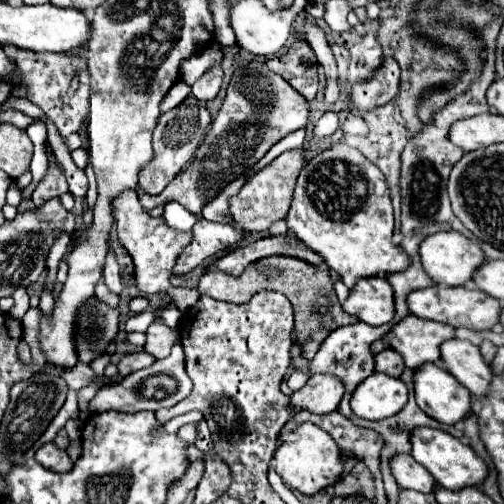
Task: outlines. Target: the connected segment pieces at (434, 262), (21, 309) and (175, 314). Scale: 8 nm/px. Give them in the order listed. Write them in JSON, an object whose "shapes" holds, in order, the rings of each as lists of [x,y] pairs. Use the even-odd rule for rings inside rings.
{"shapes":[[[[438,231],[438,233],[428,235],[420,243],[418,251],[420,251],[422,267],[428,273],[428,277],[438,285],[450,285],[450,287],[464,285],[466,281],[470,281],[474,275],[472,271],[484,261],[484,253],[478,247],[478,243],[456,231]]],[[[18,289],[18,291],[14,291],[12,299],[14,299],[14,307],[12,307],[8,313],[10,313],[10,317],[14,317],[14,319],[22,321],[22,317],[24,317],[24,315],[26,315],[26,311],[30,309],[26,289]]],[[[168,307],[162,311],[162,319],[166,321],[166,325],[170,325],[174,331],[178,329],[178,323],[180,323],[180,317],[182,317],[182,311],[178,307]]]]}

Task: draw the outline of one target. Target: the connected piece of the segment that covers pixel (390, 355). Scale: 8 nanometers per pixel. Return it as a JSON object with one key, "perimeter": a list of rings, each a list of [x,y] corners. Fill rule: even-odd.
{"perimeter":[[[384,349],[382,353],[378,353],[374,357],[374,369],[380,371],[380,373],[386,373],[390,377],[400,377],[404,363],[402,363],[402,357],[396,351]]]}

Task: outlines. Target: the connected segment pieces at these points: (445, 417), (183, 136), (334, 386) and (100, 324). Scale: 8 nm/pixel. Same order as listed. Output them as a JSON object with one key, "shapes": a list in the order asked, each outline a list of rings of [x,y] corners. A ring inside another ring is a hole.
{"shapes":[[[[436,363],[414,369],[412,383],[418,407],[436,421],[452,425],[470,413],[470,391]]],[[[188,95],[178,107],[158,117],[154,129],[154,157],[140,171],[140,185],[146,193],[150,195],[162,193],[164,187],[186,167],[186,163],[192,159],[194,151],[202,143],[208,125],[210,125],[210,111],[198,99],[194,99],[194,95]]],[[[312,375],[306,385],[290,395],[290,411],[304,409],[310,413],[330,413],[344,395],[340,379],[332,375]]],[[[98,297],[84,301],[78,313],[74,343],[80,363],[92,363],[96,357],[104,355],[108,345],[118,333],[120,307],[110,307]]]]}

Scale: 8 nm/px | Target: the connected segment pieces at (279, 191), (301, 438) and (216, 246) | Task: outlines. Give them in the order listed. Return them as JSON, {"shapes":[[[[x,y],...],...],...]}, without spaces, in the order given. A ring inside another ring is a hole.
{"shapes":[[[[302,149],[288,151],[274,159],[268,167],[258,171],[246,185],[244,189],[230,201],[230,211],[232,217],[238,225],[242,225],[246,231],[266,231],[270,225],[278,219],[284,219],[292,201],[292,191],[296,177],[302,169]]],[[[302,423],[300,427],[296,427],[294,433],[296,433],[296,441],[282,443],[274,453],[274,469],[284,479],[284,483],[290,489],[298,489],[306,495],[312,495],[336,483],[336,479],[342,473],[342,461],[334,439],[326,435],[326,431],[314,427],[314,423]]],[[[200,219],[194,229],[192,243],[180,253],[176,265],[174,265],[174,275],[184,275],[190,269],[198,267],[206,257],[214,255],[220,249],[226,249],[230,245],[236,245],[244,233],[238,233],[232,225],[222,225],[222,223],[210,223],[206,219]]]]}

